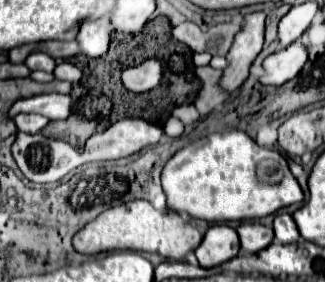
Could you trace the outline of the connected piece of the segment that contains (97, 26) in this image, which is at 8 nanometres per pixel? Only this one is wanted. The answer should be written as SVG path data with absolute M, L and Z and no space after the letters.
M102 16L98 20L84 22L76 40L78 40L80 48L82 48L82 54L86 54L90 58L100 58L108 50L110 34L112 34L110 18Z

